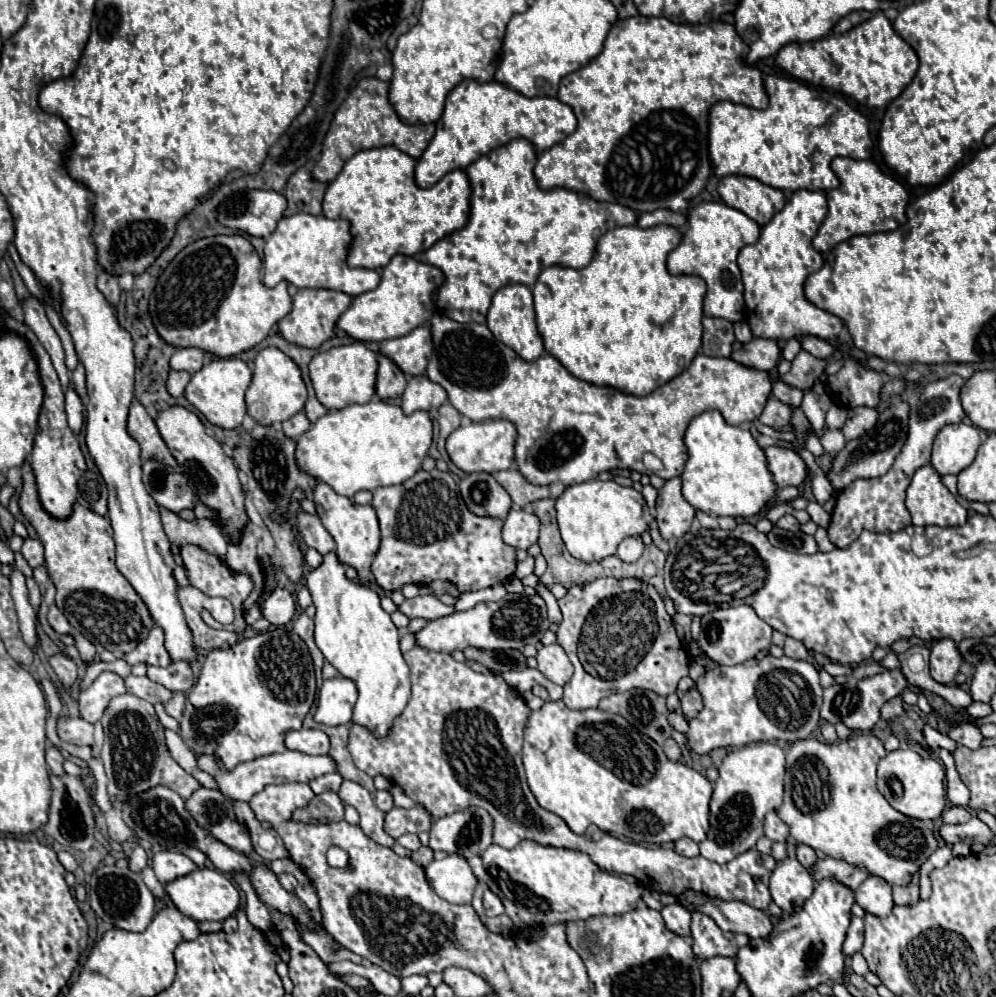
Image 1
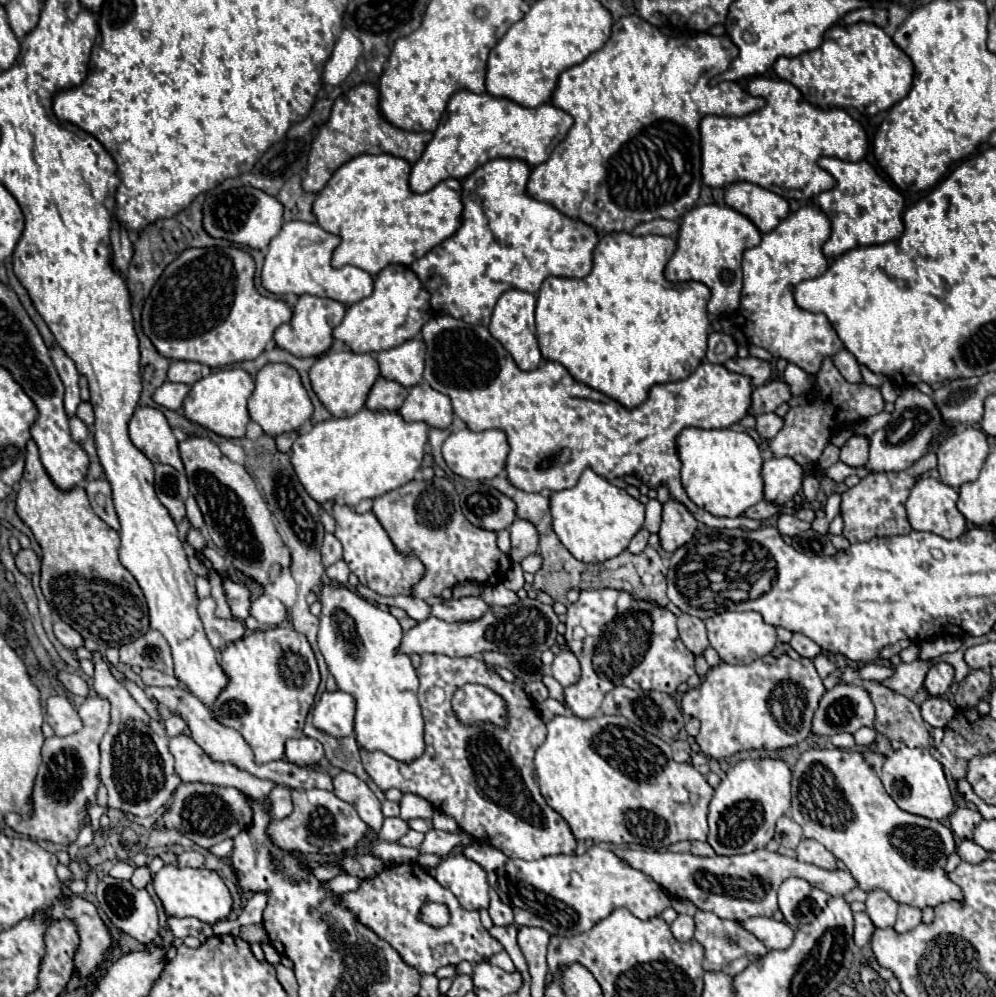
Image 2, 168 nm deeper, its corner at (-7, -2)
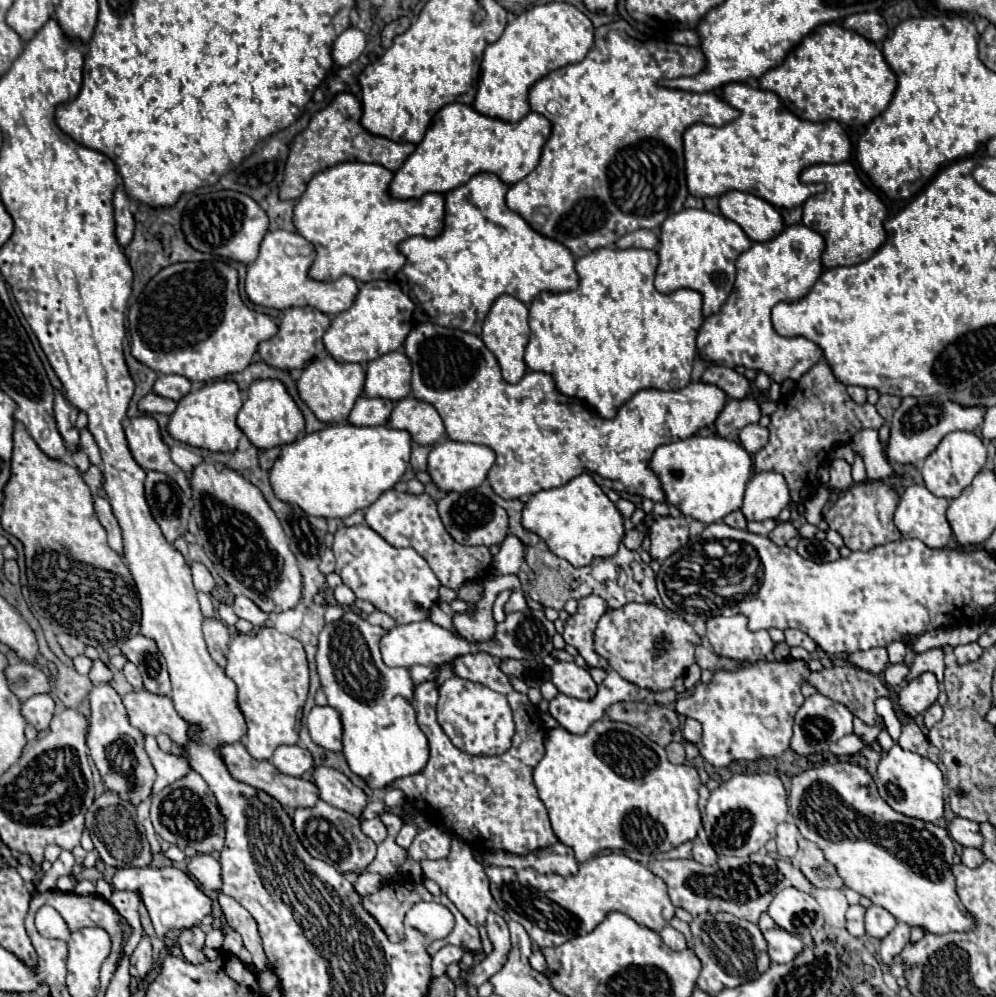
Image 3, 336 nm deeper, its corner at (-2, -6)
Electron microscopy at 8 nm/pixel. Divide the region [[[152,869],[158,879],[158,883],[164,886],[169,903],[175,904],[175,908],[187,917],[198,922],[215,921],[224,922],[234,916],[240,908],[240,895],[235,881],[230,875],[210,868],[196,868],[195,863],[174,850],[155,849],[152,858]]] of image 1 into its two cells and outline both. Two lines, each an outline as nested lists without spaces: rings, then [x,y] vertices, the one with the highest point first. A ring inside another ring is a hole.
[[[155,849],[152,858],[152,869],[158,883],[161,883],[161,886],[168,886],[175,879],[196,870],[196,865],[187,855],[178,851]]]
[[[213,867],[196,868],[191,873],[175,879],[168,886],[164,886],[167,899],[169,903],[175,904],[179,912],[195,921],[224,922],[234,916],[240,908],[238,886],[229,876]]]

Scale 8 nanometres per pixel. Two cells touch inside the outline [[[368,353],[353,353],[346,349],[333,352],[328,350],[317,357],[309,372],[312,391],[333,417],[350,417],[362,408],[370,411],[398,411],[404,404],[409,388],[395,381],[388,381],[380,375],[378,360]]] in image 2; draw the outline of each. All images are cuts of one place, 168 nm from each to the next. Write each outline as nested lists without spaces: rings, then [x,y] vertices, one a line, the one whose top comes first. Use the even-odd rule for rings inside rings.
[[[346,349],[333,352],[328,350],[317,357],[309,372],[312,391],[333,417],[350,417],[365,408],[368,393],[374,382],[381,377],[378,360],[368,353],[353,353]]]
[[[381,376],[374,382],[370,393],[368,393],[365,409],[397,412],[404,404],[408,392],[409,388],[402,387],[399,383],[388,381]]]

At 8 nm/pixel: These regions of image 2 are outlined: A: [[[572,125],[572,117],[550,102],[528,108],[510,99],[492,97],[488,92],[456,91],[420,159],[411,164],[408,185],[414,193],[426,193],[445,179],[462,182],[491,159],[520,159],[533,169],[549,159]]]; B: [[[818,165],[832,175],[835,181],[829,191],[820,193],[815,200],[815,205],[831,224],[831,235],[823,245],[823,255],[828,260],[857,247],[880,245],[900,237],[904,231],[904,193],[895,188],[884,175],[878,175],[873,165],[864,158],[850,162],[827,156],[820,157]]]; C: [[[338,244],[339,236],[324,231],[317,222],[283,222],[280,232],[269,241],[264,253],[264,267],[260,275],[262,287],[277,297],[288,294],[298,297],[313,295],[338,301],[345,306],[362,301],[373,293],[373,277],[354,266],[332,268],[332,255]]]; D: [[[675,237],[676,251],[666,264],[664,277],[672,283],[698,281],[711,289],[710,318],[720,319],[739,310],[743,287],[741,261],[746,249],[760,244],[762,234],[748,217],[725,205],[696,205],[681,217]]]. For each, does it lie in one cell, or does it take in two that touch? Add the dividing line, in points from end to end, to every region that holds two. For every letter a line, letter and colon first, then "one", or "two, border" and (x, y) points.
A: one
B: one
C: one
D: one

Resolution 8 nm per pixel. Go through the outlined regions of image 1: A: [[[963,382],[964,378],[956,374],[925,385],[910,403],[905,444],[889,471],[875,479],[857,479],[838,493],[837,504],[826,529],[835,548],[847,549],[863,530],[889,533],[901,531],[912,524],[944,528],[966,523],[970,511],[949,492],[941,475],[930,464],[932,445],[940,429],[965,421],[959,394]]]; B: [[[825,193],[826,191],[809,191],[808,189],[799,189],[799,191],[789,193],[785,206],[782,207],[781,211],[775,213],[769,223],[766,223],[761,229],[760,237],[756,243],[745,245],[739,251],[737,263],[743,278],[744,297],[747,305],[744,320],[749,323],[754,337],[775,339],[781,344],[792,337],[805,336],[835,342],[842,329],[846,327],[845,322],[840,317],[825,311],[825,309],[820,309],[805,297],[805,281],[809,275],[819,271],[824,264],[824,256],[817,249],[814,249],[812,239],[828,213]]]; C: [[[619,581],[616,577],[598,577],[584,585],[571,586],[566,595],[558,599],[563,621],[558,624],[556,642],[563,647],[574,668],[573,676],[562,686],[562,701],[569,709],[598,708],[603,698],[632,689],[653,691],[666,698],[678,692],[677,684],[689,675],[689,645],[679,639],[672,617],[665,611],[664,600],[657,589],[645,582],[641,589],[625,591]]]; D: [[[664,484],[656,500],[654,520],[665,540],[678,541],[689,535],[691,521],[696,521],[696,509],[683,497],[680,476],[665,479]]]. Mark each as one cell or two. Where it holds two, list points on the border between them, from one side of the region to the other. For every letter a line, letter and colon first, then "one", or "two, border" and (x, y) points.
A: two, border (929, 464), (921, 466), (912, 475), (910, 483), (906, 487), (904, 503), (912, 523)
B: one
C: one
D: one

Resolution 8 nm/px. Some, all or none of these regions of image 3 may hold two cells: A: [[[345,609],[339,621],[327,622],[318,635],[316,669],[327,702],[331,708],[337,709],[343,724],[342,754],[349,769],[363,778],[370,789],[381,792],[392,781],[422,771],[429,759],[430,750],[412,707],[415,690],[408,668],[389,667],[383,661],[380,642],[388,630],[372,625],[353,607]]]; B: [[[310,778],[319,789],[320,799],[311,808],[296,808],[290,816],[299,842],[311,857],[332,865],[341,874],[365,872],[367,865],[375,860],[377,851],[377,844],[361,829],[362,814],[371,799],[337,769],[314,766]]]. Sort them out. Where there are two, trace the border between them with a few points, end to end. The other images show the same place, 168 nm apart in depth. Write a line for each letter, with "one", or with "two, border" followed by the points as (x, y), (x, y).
A: one
B: two, border (320, 798), (333, 806), (350, 812), (360, 821)

